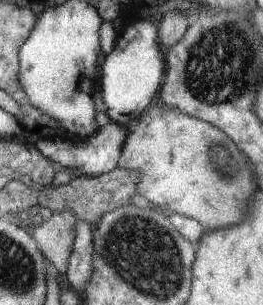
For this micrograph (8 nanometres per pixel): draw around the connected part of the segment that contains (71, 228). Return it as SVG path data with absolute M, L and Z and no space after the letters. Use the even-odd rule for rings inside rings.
M55 212L48 221L33 229L31 237L59 275L65 275L68 270L77 223L73 212Z

